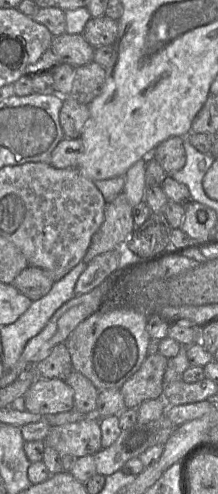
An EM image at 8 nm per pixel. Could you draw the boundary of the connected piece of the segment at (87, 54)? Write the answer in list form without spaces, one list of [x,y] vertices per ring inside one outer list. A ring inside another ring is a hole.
[[[63,33],[55,36],[50,48],[62,63],[74,68],[89,64],[94,59],[94,47],[92,47],[81,34]]]

